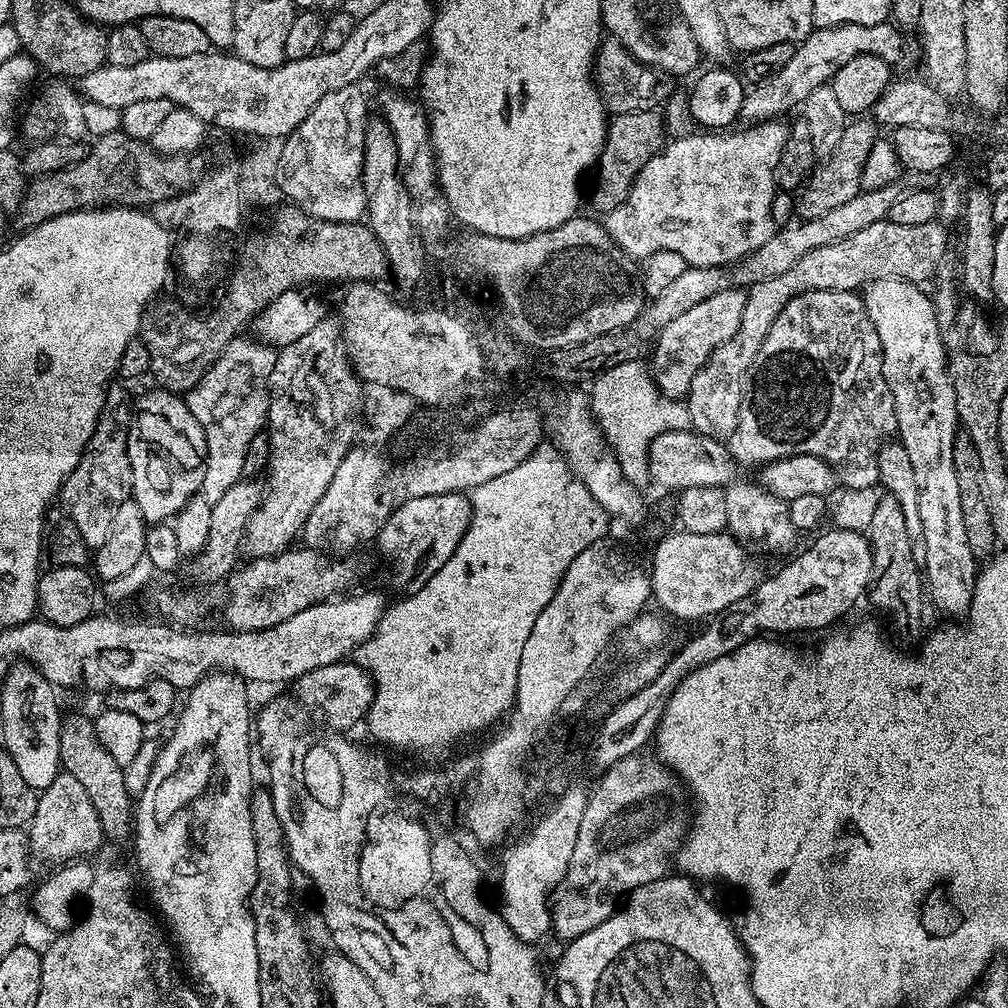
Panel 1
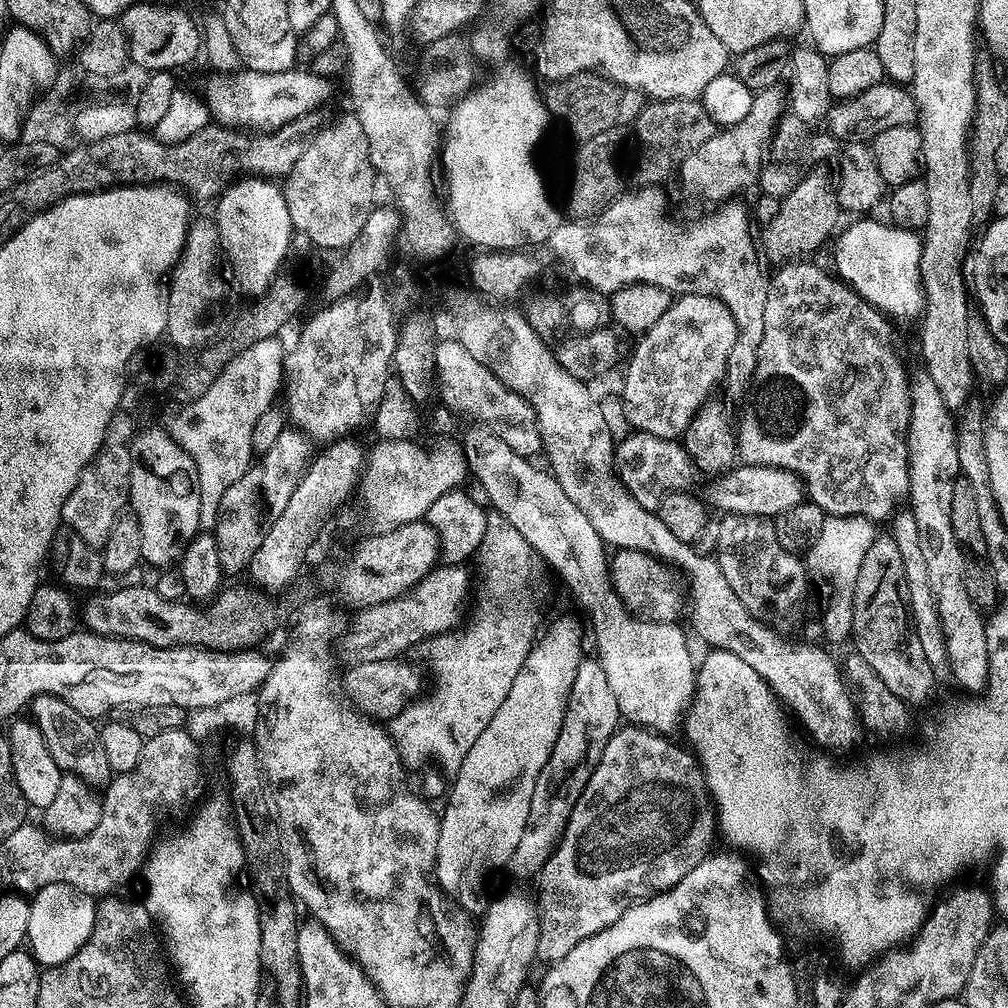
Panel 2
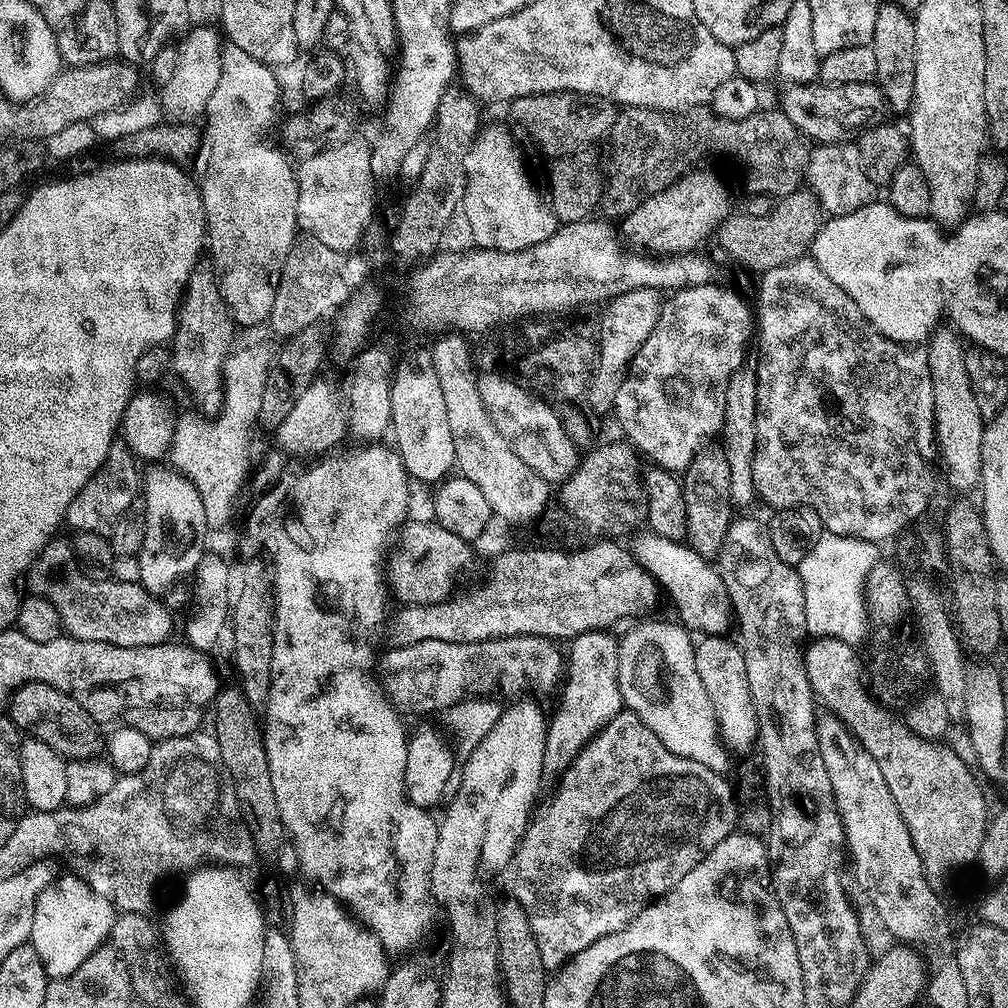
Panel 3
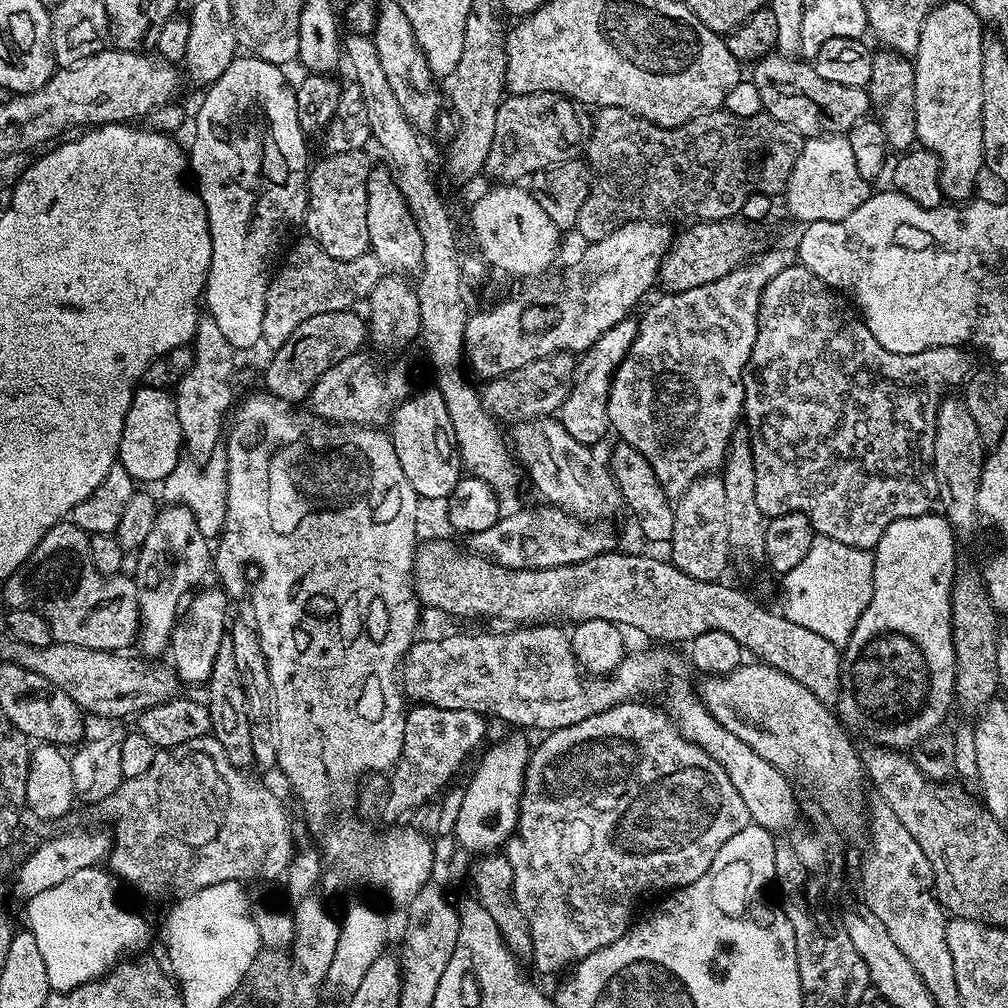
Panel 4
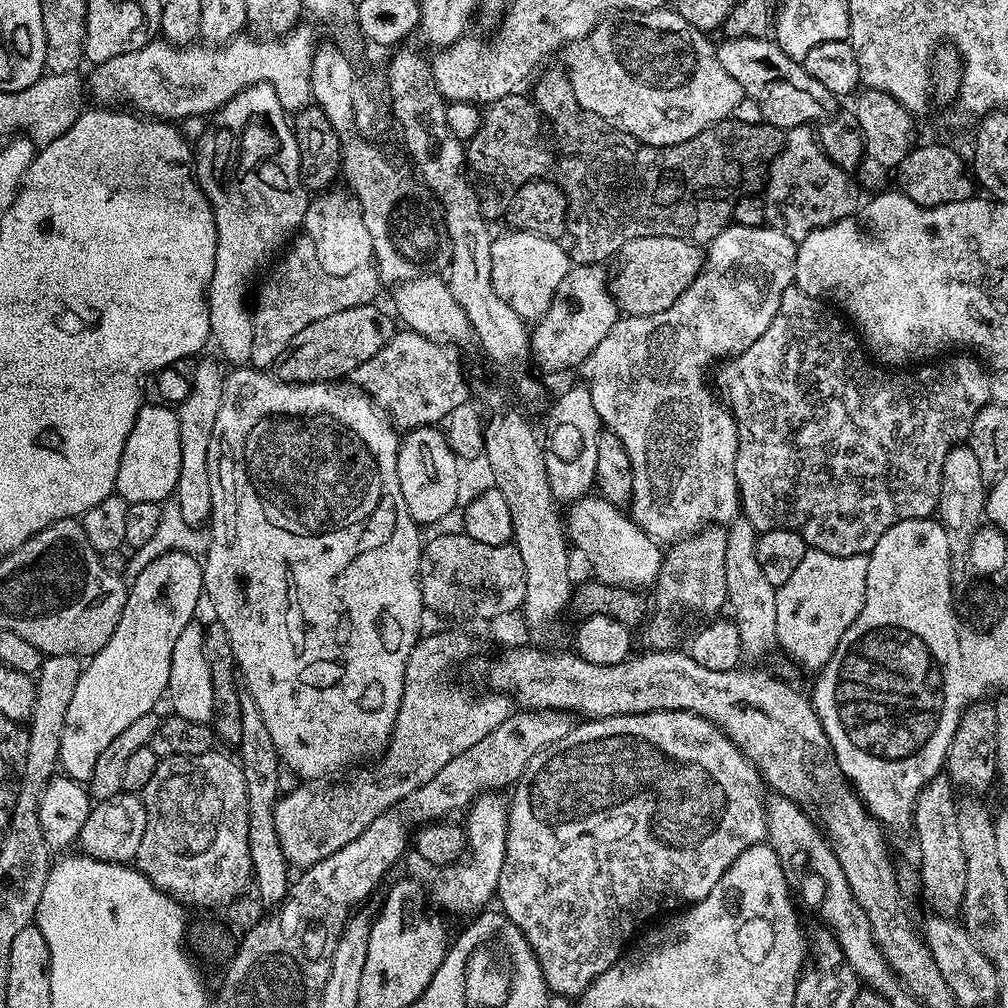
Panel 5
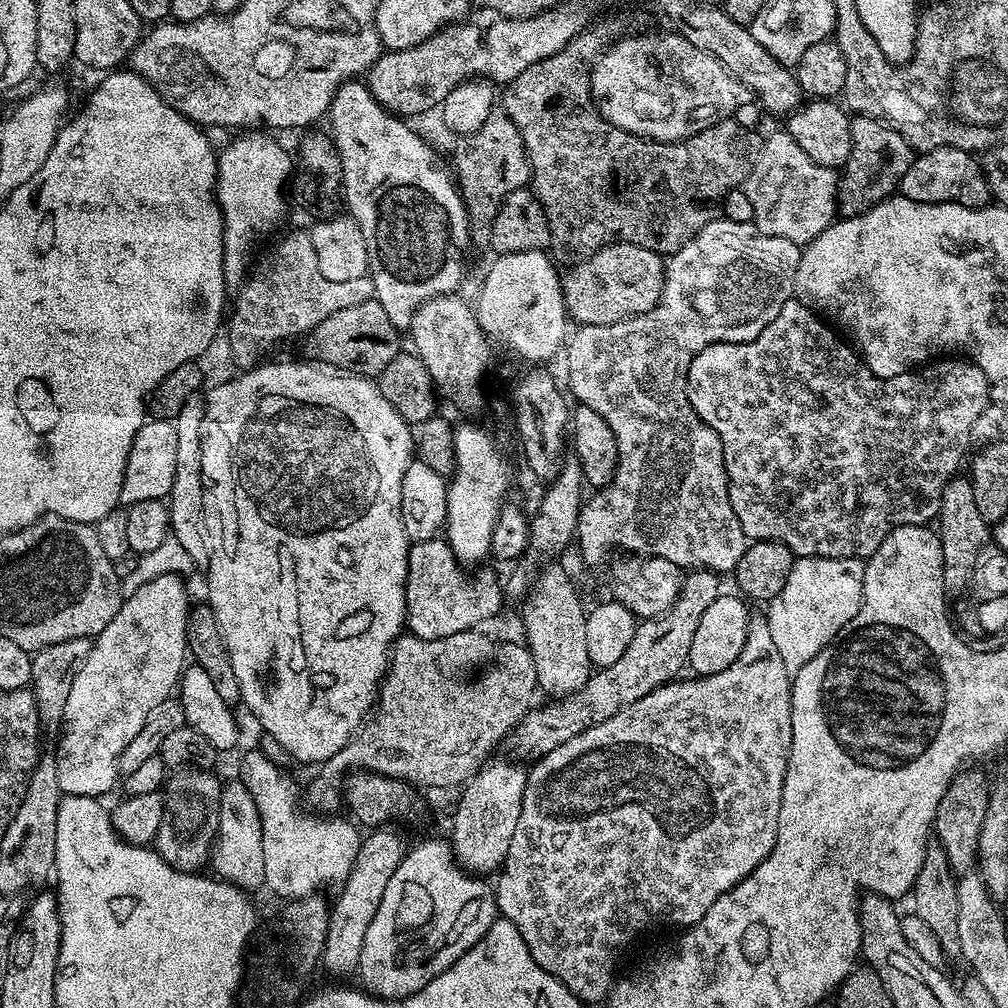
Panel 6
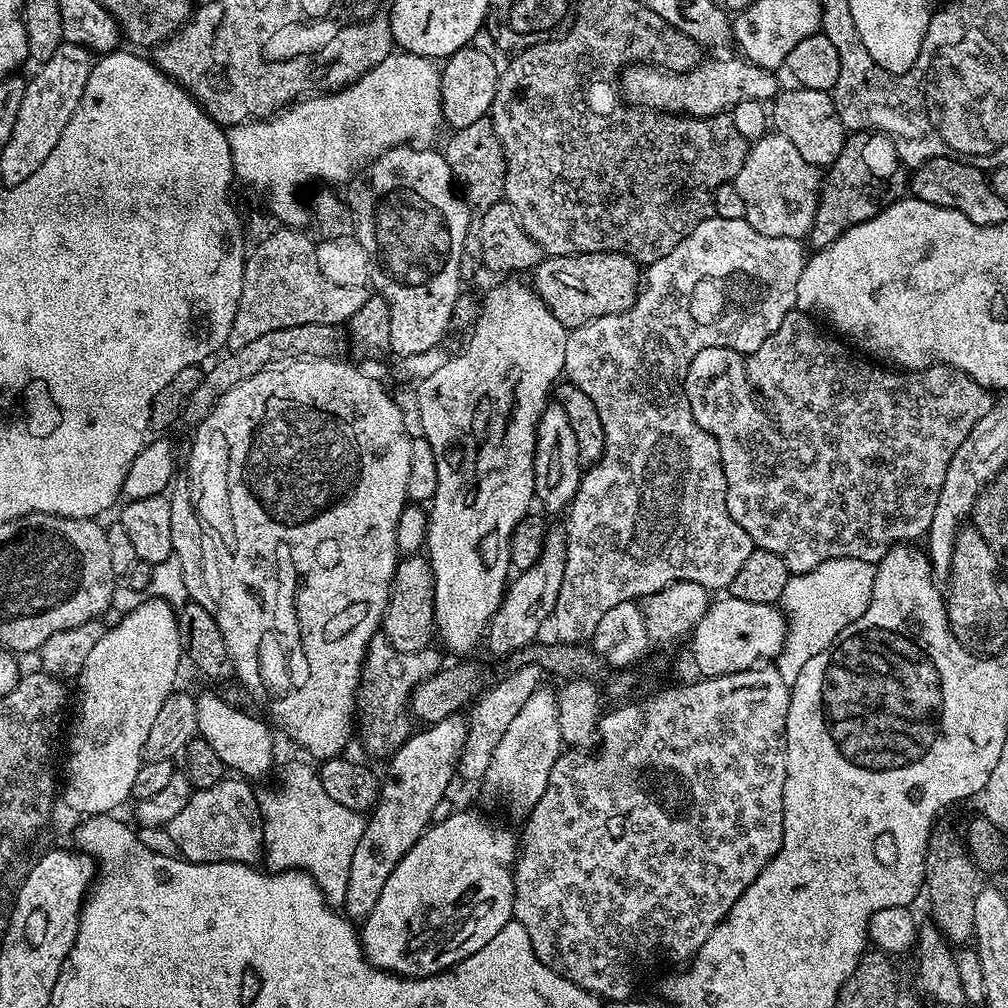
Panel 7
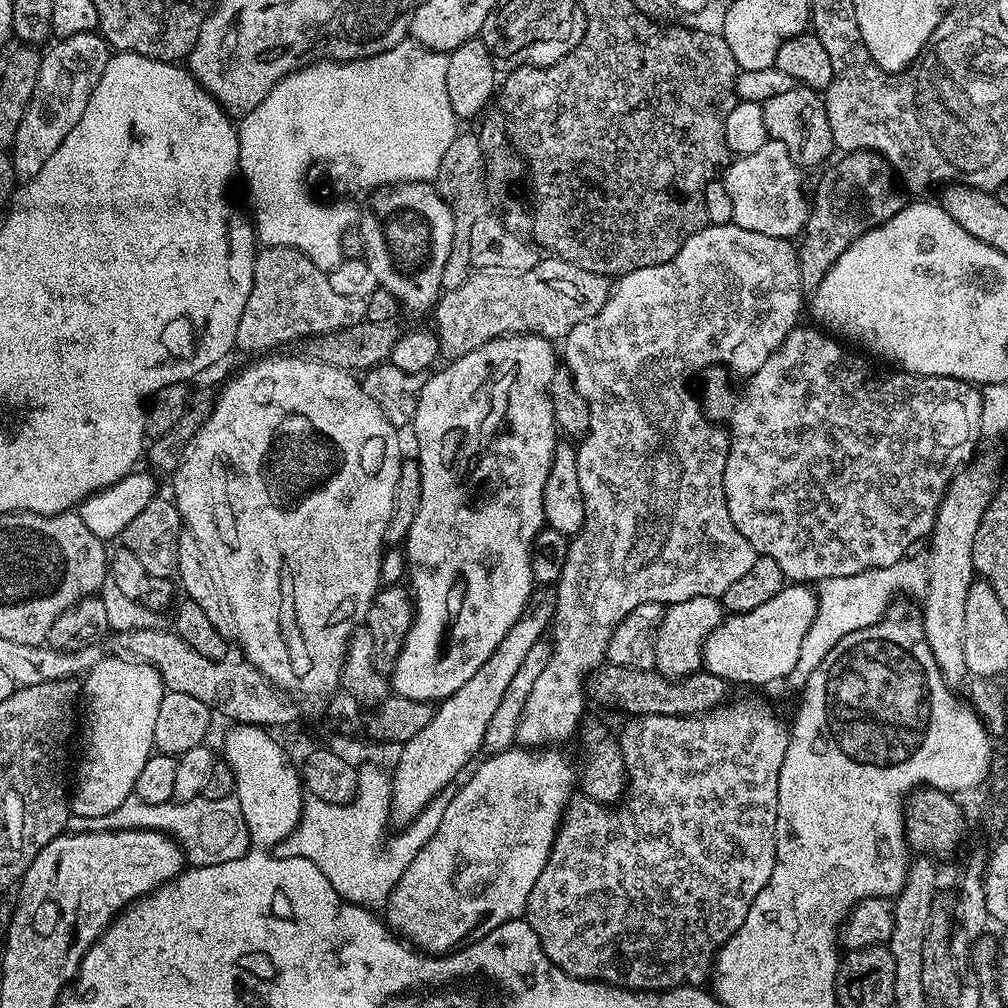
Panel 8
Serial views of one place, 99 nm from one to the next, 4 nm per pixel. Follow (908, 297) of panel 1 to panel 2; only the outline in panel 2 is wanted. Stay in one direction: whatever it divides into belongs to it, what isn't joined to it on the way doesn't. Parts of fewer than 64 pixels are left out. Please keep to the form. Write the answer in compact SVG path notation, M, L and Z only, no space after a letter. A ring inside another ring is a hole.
M927 378L913 379L910 384L912 409L908 422L908 496L914 518L918 522L918 539L922 542L922 555L926 561L926 570L930 582L930 594L934 594L934 606L946 638L948 664L952 668L952 678L969 691L983 691L988 683L988 651L986 650L986 620L972 605L972 596L968 593L968 584L964 581L964 560L966 553L954 538L954 526L950 526L950 498L954 494L954 482L961 475L956 445L956 425L953 413L946 407L938 386Z

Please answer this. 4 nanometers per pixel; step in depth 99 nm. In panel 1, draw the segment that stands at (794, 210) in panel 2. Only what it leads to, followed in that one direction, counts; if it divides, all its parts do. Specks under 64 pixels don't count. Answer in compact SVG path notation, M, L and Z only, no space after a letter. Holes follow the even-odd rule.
M868 118L853 120L856 120L853 124L852 121L845 123L842 138L838 138L838 142L827 153L828 161L825 164L823 161L817 167L799 193L795 215L801 221L813 220L826 214L826 210L834 210L838 206L843 206L846 202L850 202L850 198L854 198L861 192L860 172L864 168L864 162L870 154L870 150L876 145L878 128Z

